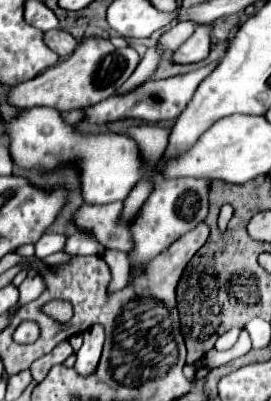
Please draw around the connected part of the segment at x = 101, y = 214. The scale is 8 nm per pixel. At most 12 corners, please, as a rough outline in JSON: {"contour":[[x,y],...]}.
{"contour":[[121,202],[83,204],[79,228],[91,230],[105,248],[131,246],[127,224],[117,224]]}

